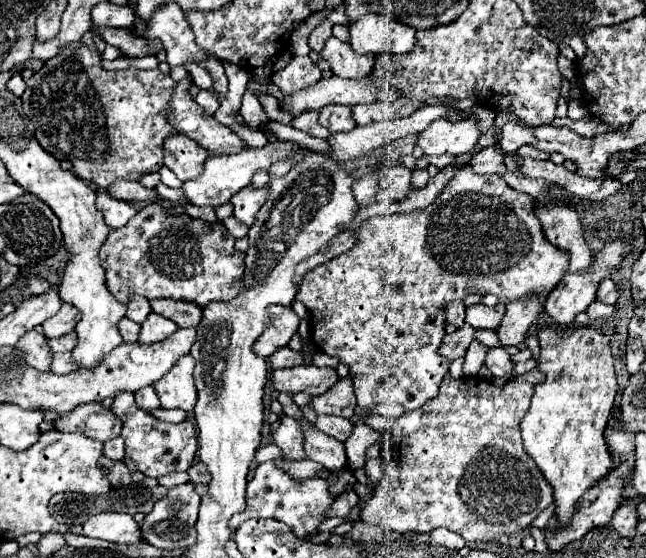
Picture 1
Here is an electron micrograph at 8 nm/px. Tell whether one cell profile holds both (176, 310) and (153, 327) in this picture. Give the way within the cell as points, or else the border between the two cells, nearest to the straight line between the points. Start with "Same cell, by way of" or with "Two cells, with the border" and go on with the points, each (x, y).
Two cells, with the border (152, 312), (160, 313), (161, 315), (164, 315), (167, 319), (172, 319), (175, 323), (177, 323), (177, 325), (180, 328)

